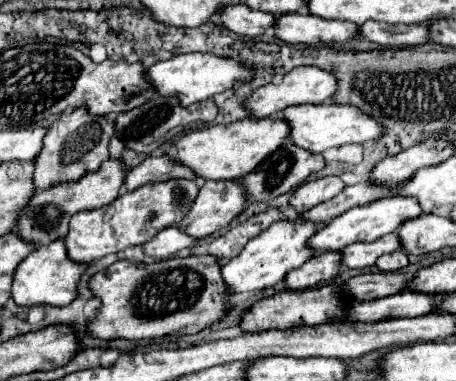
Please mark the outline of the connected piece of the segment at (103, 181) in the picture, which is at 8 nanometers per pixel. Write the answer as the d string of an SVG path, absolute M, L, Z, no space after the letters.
M116 156L116 158L108 158L100 166L100 170L88 172L72 184L56 184L46 190L38 190L36 196L30 200L28 208L24 210L24 218L16 226L16 234L24 234L26 240L36 242L38 246L50 244L56 238L64 238L68 232L70 218L80 210L94 210L112 204L120 196L124 178L126 178L126 164L122 156Z

